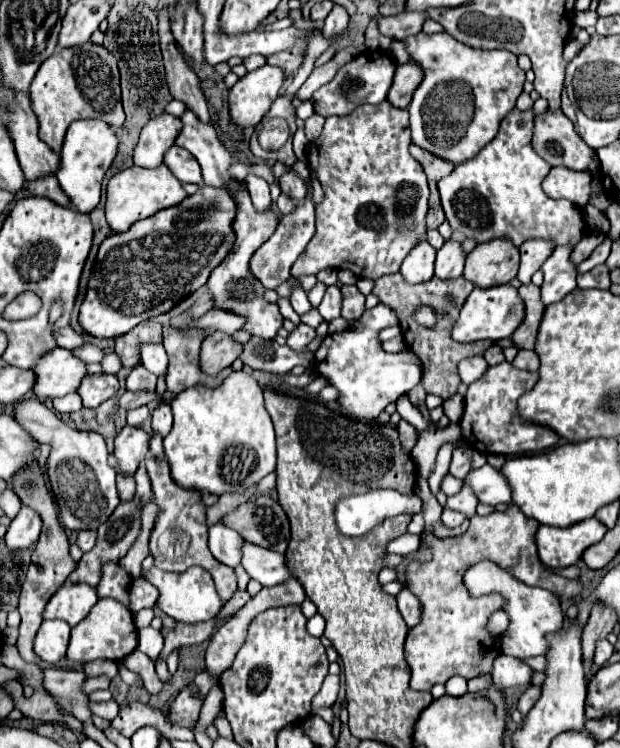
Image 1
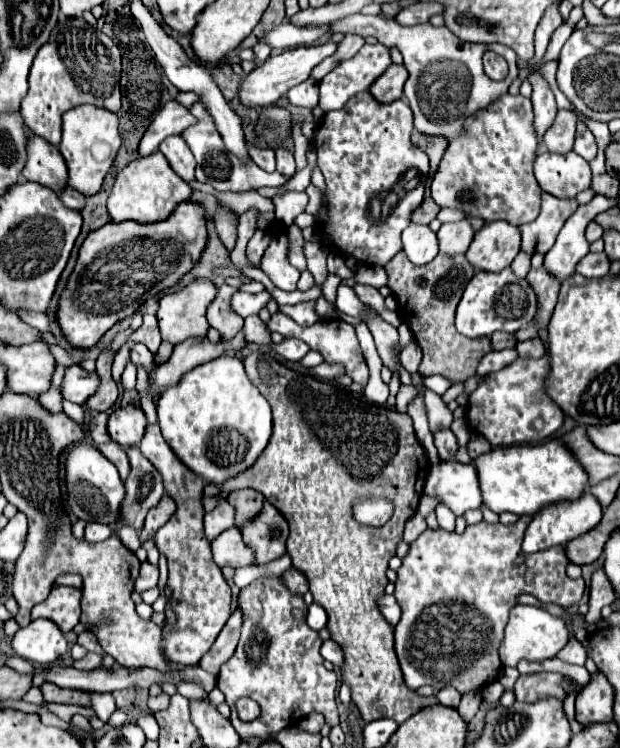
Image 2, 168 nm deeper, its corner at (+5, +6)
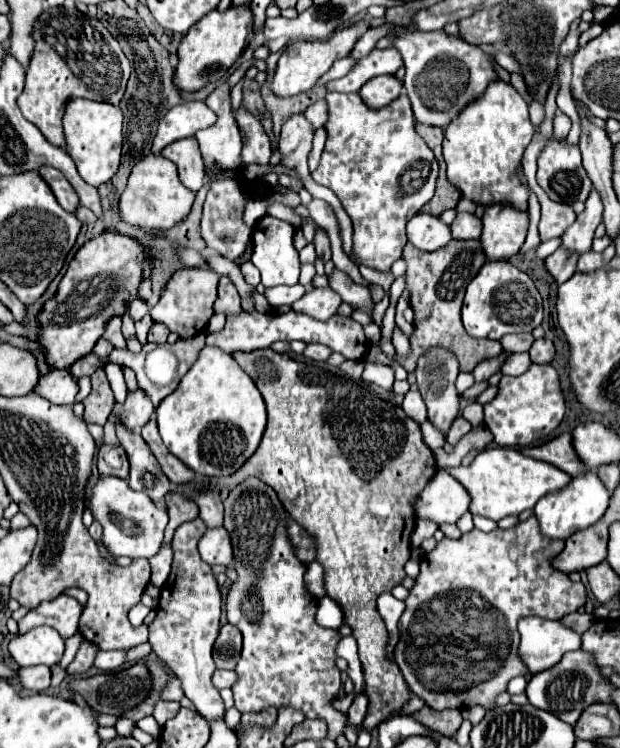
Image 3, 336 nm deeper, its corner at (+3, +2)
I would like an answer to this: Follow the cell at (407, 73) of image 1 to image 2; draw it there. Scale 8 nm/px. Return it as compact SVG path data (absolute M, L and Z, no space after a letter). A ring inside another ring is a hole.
M389 66L389 70L385 74L381 74L377 78L377 82L373 82L373 88L369 88L369 92L373 94L373 98L377 102L389 104L393 100L399 100L403 94L403 84L407 80L407 70L405 66Z

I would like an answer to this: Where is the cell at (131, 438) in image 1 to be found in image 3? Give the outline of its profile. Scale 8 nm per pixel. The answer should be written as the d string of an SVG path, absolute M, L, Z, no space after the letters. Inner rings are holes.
M135 390L127 396L121 412L121 424L131 432L141 432L141 428L149 422L151 414L155 412L151 400L143 390Z

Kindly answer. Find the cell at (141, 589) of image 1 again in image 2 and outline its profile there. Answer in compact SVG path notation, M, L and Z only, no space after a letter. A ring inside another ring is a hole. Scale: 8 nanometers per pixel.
M143 562L141 564L141 572L139 572L139 578L135 580L135 590L137 592L143 592L143 590L149 590L149 588L155 588L159 582L159 566L151 564L151 562Z

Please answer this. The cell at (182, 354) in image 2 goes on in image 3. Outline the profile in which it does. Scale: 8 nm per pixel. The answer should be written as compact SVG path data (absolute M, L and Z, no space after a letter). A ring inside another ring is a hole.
M293 310L287 314L277 314L277 312L269 312L269 314L259 314L259 312L241 312L239 316L229 316L227 324L221 332L217 334L209 334L205 344L207 346L215 346L221 348L227 354L235 354L235 352L253 352L255 348L269 348L273 342L277 340L301 340L301 342L317 342L317 344L325 344L329 346L333 352L343 354L347 360L361 360L367 352L369 342L365 342L365 334L363 328L345 316L331 316L329 320L321 322L321 320L313 320L305 314L295 314Z

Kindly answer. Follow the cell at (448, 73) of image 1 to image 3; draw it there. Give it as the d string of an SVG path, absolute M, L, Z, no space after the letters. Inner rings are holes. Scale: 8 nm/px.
M401 26L389 30L393 36L393 46L399 50L405 62L403 86L413 106L417 122L425 126L447 128L463 106L469 106L483 96L489 82L499 80L495 70L495 58L485 54L481 48L463 42L459 36L451 36L443 30L437 32L419 32Z

